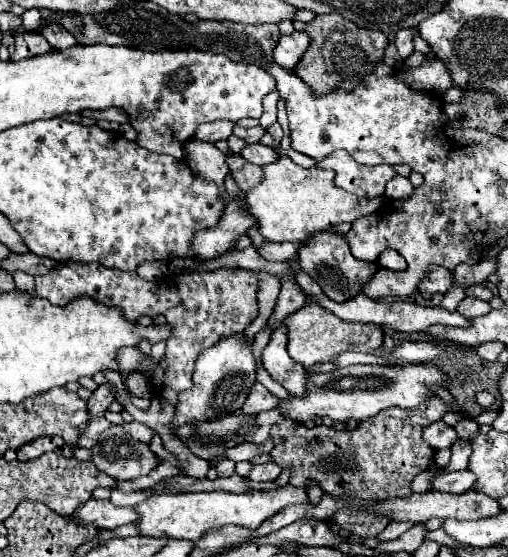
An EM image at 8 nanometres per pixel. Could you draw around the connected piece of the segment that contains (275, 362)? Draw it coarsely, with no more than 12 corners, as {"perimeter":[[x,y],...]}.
{"perimeter":[[286,326],[270,336],[262,364],[290,394],[304,394],[306,372],[288,356]]}

